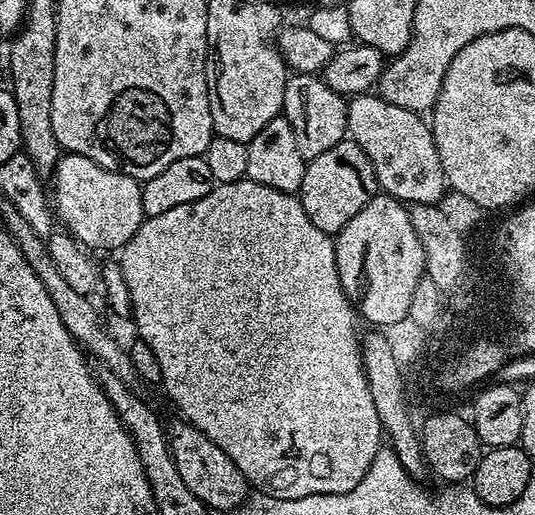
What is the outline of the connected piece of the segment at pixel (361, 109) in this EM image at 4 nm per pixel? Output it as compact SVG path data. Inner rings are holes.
M377 94L352 96L347 100L347 136L354 140L357 146L361 146L361 150L365 150L373 166L376 185L395 200L402 200L408 206L439 204L442 196L449 192L447 175L437 154L431 125L420 113L401 110L401 106L393 106L393 102L385 102Z

